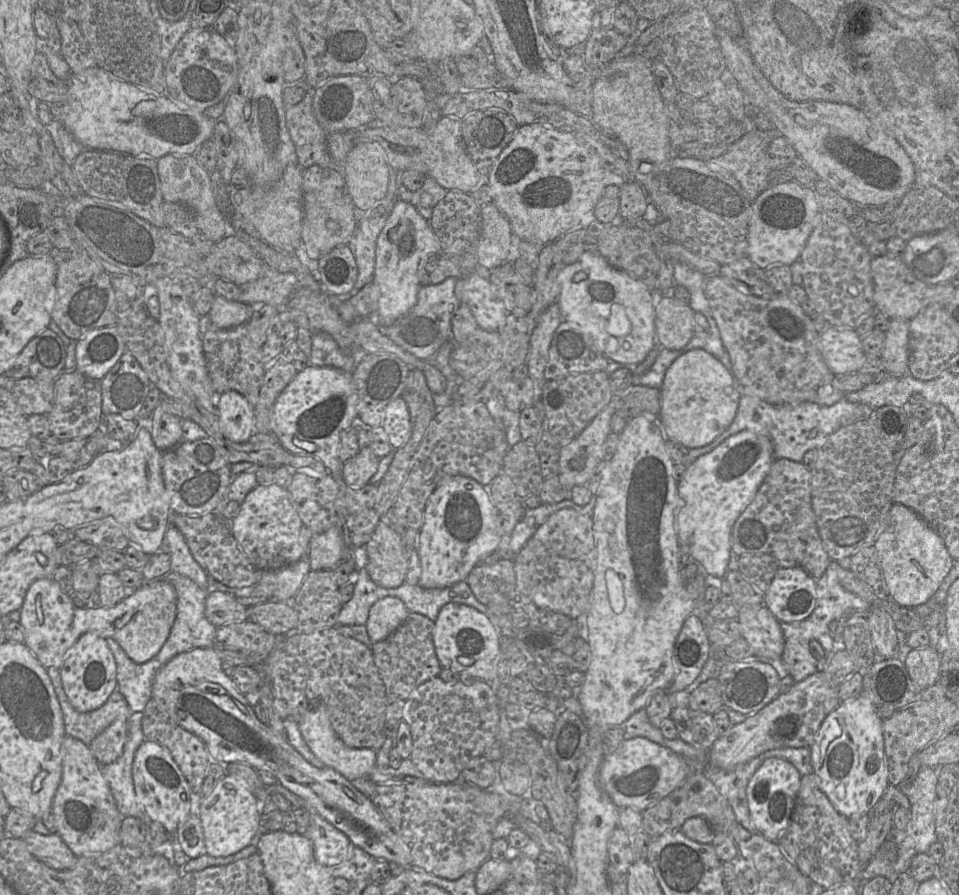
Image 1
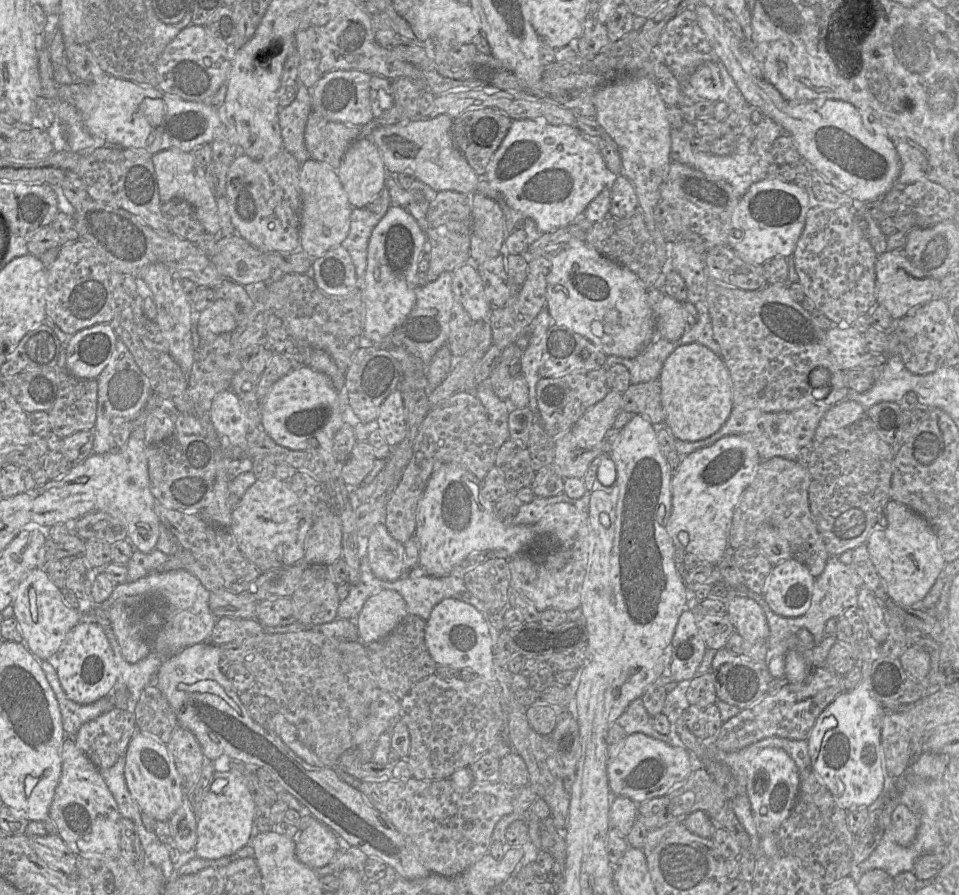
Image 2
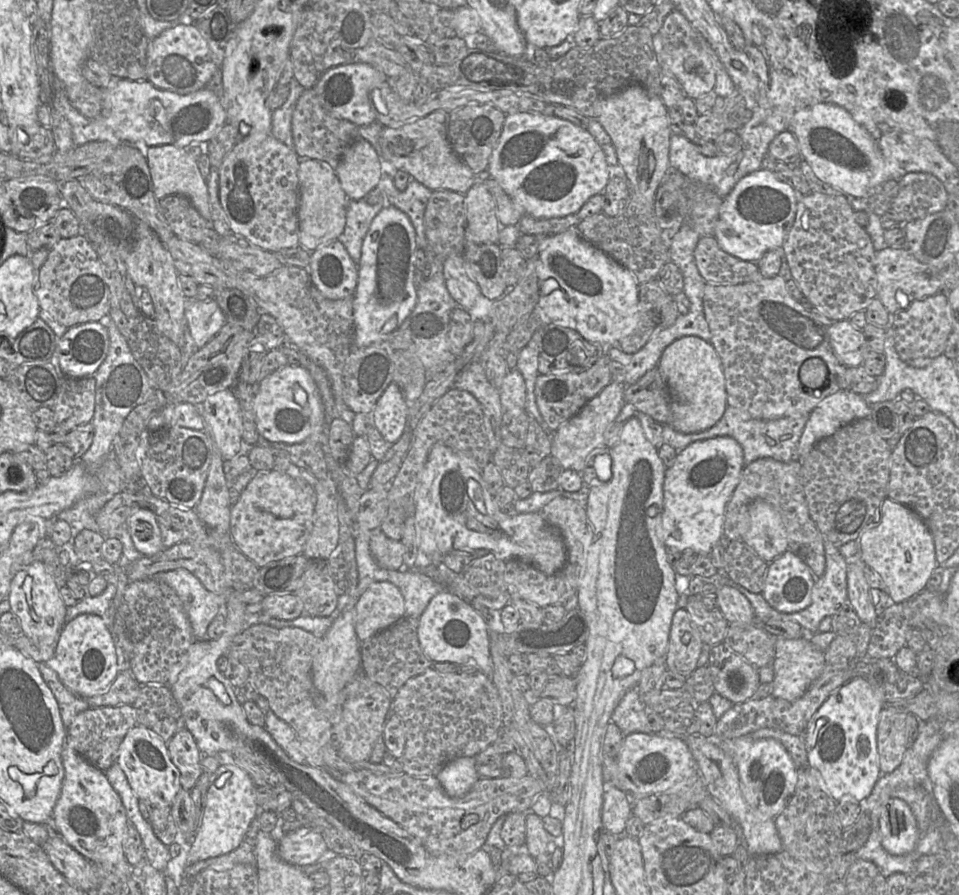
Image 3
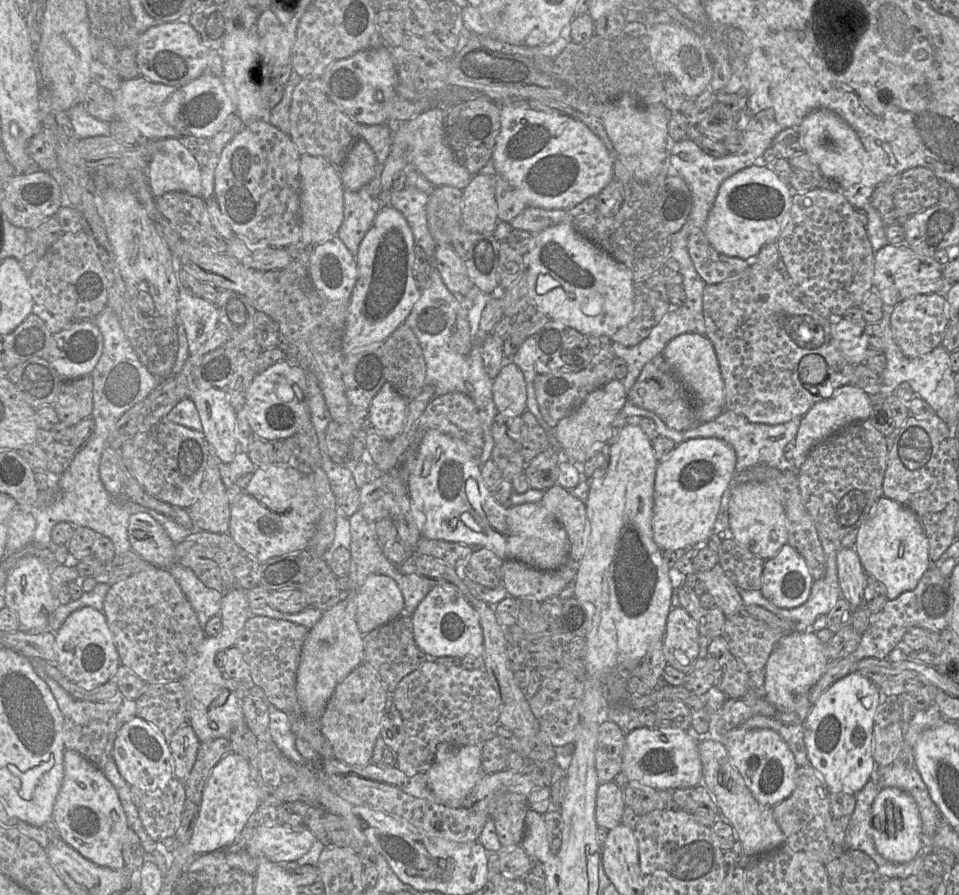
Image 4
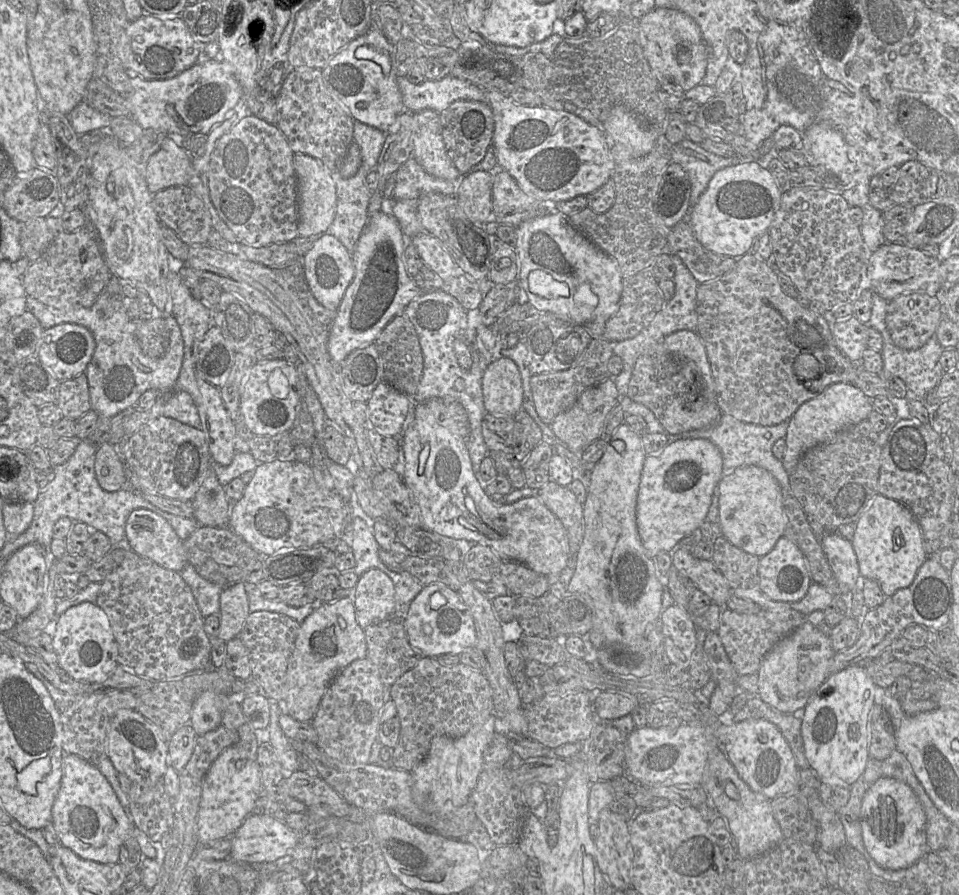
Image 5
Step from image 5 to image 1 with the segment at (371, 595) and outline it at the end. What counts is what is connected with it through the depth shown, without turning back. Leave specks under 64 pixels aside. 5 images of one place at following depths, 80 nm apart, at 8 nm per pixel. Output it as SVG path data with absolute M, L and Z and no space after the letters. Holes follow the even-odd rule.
M394 596L376 601L369 610L365 624L369 638L373 643L389 637L408 617L404 602Z

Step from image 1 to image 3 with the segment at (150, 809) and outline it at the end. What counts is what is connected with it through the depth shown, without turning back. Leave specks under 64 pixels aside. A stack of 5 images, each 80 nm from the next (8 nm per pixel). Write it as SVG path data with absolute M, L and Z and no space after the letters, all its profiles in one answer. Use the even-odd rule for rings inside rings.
M137 724L127 732L119 746L116 762L138 799L146 800L151 805L171 806L182 788L180 772L171 759L167 742L146 726Z

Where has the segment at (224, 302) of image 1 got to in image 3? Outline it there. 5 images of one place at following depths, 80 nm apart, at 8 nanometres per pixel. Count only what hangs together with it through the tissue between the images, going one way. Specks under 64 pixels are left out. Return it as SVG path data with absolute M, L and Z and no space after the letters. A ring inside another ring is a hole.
M188 299L185 320L197 349L210 341L226 324L225 316L215 299Z

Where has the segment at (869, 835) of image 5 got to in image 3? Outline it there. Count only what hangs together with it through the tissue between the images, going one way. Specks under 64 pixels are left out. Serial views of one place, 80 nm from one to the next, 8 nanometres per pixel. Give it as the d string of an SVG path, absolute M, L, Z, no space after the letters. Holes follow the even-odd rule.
M893 798L884 806L879 817L883 848L892 855L905 855L913 851L919 840L919 829L909 805Z

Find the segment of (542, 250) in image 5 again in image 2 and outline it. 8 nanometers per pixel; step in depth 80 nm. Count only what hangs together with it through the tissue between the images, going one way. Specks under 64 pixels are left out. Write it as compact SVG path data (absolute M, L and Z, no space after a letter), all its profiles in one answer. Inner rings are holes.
M573 239L566 249L551 258L545 307L557 325L565 326L582 335L606 356L637 357L658 337L647 289L641 280L626 267L603 256L586 241Z

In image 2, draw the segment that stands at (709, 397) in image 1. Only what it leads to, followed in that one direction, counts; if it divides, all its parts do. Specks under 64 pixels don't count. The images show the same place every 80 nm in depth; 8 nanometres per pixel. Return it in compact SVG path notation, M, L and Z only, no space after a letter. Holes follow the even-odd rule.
M700 343L678 346L665 360L659 381L665 423L676 439L694 442L708 438L731 414L733 384L730 372L721 356Z

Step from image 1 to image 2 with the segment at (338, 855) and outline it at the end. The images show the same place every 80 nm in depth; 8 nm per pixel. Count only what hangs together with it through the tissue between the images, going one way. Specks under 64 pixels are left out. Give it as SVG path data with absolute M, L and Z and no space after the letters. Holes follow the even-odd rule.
M313 820L295 838L295 855L304 865L315 869L327 865L339 850L339 837L328 826Z

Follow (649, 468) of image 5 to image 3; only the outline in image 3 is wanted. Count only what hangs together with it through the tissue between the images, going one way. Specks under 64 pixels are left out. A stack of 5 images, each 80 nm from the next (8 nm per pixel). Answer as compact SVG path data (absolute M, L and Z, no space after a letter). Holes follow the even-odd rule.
M729 436L694 441L677 454L674 464L666 469L663 484L664 505L659 538L666 547L679 551L690 548L699 554L710 554L713 546L724 536L725 512L744 466L743 449Z

